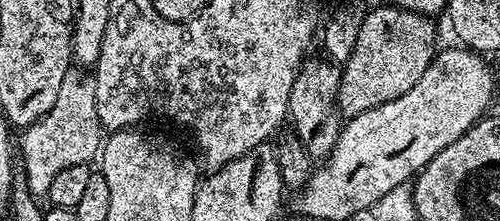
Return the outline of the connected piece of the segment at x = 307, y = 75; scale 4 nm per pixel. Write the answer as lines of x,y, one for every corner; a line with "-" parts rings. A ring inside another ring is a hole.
307,57
298,69
290,93
288,122
289,125
294,125
293,133
302,142
302,147
310,158
325,160
329,158
344,125
343,115
338,108
338,89
342,83
342,72
337,65
319,58

